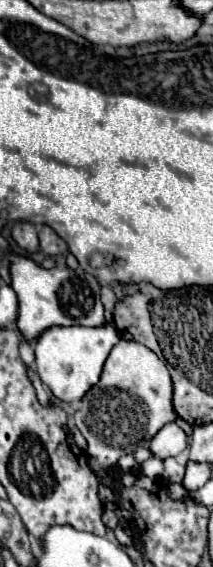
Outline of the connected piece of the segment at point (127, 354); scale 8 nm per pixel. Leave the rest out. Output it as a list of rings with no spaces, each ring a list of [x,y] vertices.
[[[121,339],[109,353],[101,379],[81,399],[75,411],[75,425],[87,439],[89,465],[97,473],[113,467],[119,457],[135,453],[137,447],[149,445],[157,431],[177,419],[171,405],[173,383],[165,363],[145,345]]]

